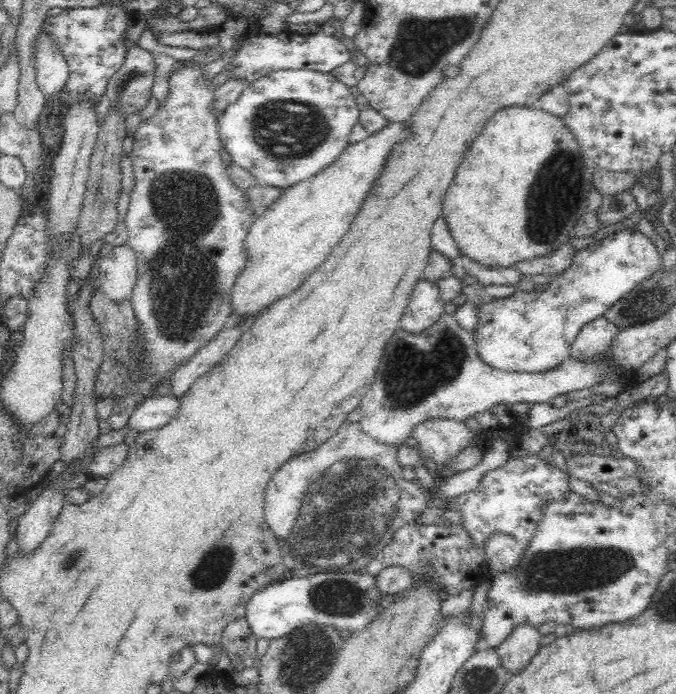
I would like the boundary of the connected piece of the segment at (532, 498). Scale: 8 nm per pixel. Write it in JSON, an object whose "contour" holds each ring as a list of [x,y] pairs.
{"contour":[[[537,455],[529,458],[509,458],[508,462],[501,468],[494,471],[484,473],[478,487],[467,493],[462,493],[456,498],[444,499],[444,506],[448,509],[454,509],[462,513],[462,526],[472,538],[472,543],[476,547],[483,547],[485,540],[490,538],[492,534],[508,534],[519,540],[520,544],[526,545],[529,540],[536,534],[536,526],[542,520],[541,510],[547,502],[562,498],[570,489],[568,488],[568,480],[570,474],[560,471],[553,465],[552,459],[547,463],[540,459]]]}

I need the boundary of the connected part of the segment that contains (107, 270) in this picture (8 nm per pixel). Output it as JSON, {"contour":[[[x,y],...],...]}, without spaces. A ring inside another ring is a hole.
{"contour":[[[128,244],[113,247],[107,255],[97,258],[94,275],[99,282],[99,288],[114,302],[130,299],[134,285],[138,278],[138,269],[135,252]]]}

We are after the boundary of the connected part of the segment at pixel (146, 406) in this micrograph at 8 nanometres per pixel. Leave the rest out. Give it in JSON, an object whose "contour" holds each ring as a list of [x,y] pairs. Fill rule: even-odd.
{"contour":[[[170,394],[159,397],[149,397],[142,404],[138,404],[128,418],[129,431],[138,433],[149,432],[158,428],[163,428],[178,412],[180,399],[172,397]]]}

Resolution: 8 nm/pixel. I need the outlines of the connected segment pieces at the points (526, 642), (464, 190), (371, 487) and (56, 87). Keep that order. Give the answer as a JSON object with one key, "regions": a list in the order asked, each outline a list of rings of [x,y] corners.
{"regions":[[[[518,624],[512,634],[495,650],[508,675],[524,671],[540,647],[540,633],[529,624]]],[[[510,106],[510,108],[504,108],[504,110],[496,112],[486,122],[484,132],[472,142],[472,146],[464,154],[464,160],[458,166],[456,178],[452,180],[452,186],[448,188],[448,192],[444,196],[442,216],[444,216],[446,224],[448,224],[450,234],[456,241],[460,252],[468,256],[468,258],[475,260],[478,264],[482,264],[482,266],[488,266],[490,268],[504,266],[506,268],[507,266],[513,266],[516,262],[534,258],[534,256],[546,256],[554,252],[557,248],[560,248],[562,244],[568,243],[571,238],[571,230],[574,228],[576,221],[589,210],[588,197],[593,184],[592,178],[585,171],[582,158],[574,150],[574,145],[575,140],[572,138],[572,132],[564,124],[563,119],[542,110],[538,106],[530,106],[530,108],[526,108],[525,106]]],[[[345,421],[328,440],[312,451],[294,456],[282,464],[278,474],[266,486],[264,514],[278,538],[282,562],[295,576],[319,572],[360,571],[394,534],[430,506],[432,495],[417,480],[402,478],[396,444],[380,444],[367,436],[358,422]]],[[[41,30],[35,46],[37,85],[45,96],[50,96],[64,88],[69,68],[62,57],[62,51],[58,51],[52,38]]]]}

